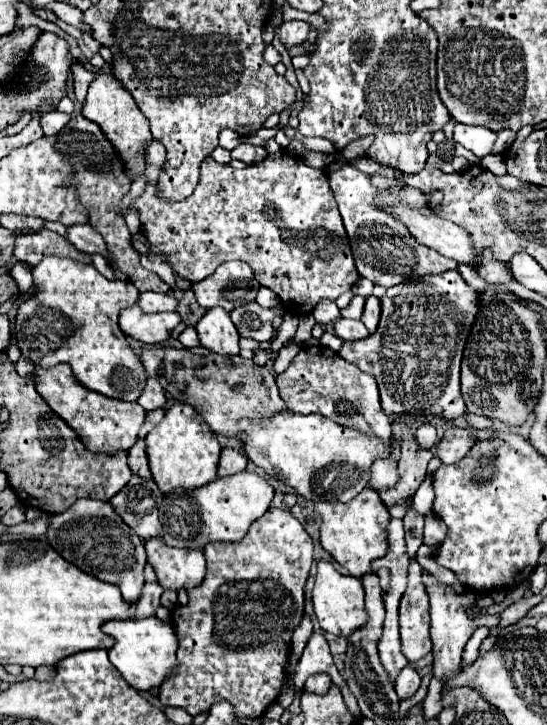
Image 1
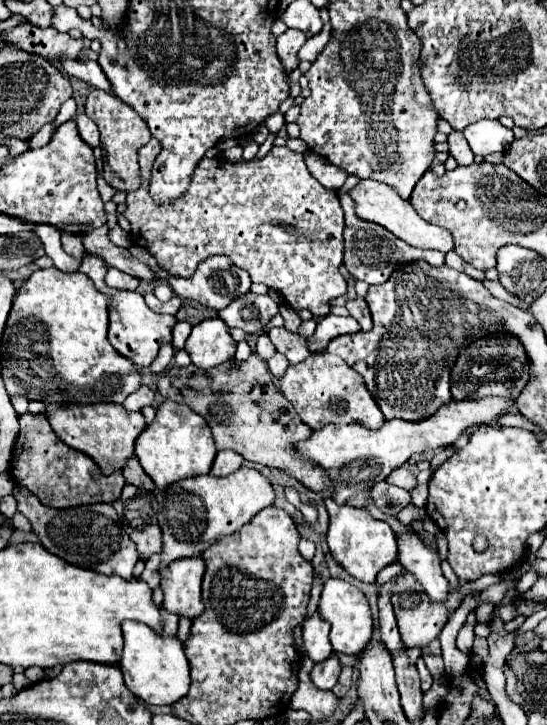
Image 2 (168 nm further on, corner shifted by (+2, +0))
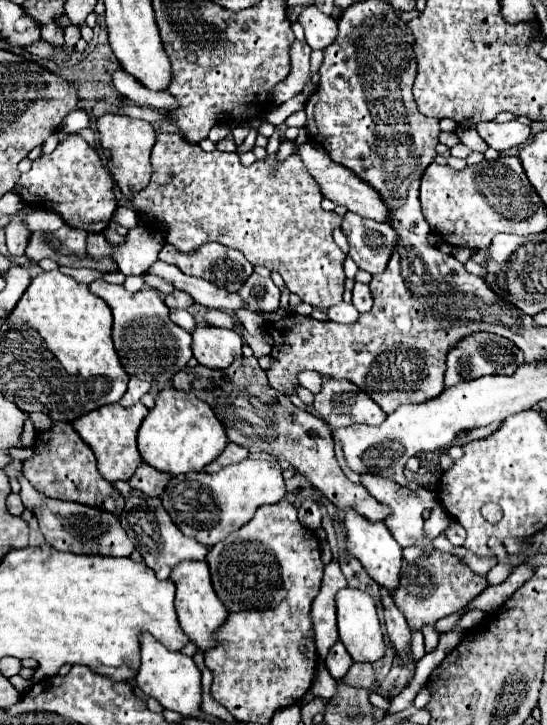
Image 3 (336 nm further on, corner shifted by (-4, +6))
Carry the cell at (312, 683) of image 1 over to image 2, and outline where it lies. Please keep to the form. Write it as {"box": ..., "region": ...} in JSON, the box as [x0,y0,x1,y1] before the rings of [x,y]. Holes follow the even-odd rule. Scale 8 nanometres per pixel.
{"box":[312,655,342,689],"region":[[[330,655],[326,661],[316,663],[312,669],[312,683],[320,689],[332,689],[338,683],[338,675],[342,671],[342,665],[336,655]]]}

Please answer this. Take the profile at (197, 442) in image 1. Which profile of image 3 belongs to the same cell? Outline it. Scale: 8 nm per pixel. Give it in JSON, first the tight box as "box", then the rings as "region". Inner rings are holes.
{"box":[138,387,228,475],"region":[[[166,387],[158,393],[154,409],[142,421],[138,431],[138,449],[144,463],[170,475],[204,471],[204,467],[224,451],[226,443],[228,439],[224,427],[214,411],[196,395],[176,391],[172,387]]]}

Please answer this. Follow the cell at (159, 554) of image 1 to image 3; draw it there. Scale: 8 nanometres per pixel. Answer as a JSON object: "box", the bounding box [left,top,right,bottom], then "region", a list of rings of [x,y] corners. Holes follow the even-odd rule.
{"box":[170,561,228,651],"region":[[[182,561],[170,573],[172,583],[176,585],[176,613],[182,631],[194,641],[202,651],[214,645],[214,631],[222,625],[228,611],[222,601],[216,597],[210,581],[210,571],[206,561]]]}

